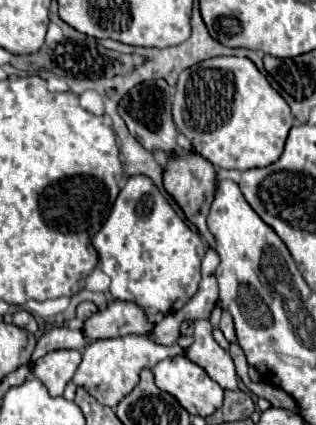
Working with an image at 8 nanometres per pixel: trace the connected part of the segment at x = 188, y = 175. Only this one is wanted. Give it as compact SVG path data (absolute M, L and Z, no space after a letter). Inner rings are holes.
M192 153L168 155L168 167L164 171L164 189L182 207L186 219L190 219L190 223L196 225L198 233L202 233L202 237L206 239L206 243L210 247L214 247L214 237L208 231L206 215L208 215L210 203L214 199L214 187L216 187L216 171L214 171L214 165L210 161L206 161L200 155L192 155Z

